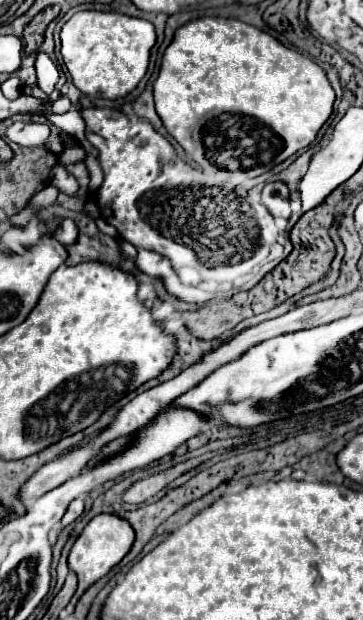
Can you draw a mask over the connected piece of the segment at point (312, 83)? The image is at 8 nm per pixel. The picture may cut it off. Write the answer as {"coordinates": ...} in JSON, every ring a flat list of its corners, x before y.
{"coordinates":[[198,18,192,20,184,26,180,26,174,34,172,44,166,48,164,58,162,58,162,66,160,66,160,74,154,82,154,102,156,102,156,112,162,118,162,124,166,126,168,134,194,158,194,154,198,154,200,158,196,158,196,162,202,166,202,170,206,174,228,174,232,176,232,182,244,182,246,178,254,178,260,176,268,170,272,170,274,166,278,166,280,162,284,162,286,158,290,158,292,154,296,154,298,150,306,148,318,134,318,130,322,128,322,124,330,118,332,114,332,104,334,104,334,90,326,78,326,72,308,56,284,46,282,42,278,42,274,36,270,36,268,32,250,26,246,22,234,20,234,18]]}

